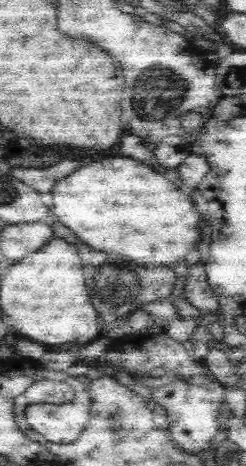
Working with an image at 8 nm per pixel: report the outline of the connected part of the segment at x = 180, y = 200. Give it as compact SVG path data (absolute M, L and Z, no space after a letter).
M120 155L120 157L104 157L104 159L98 159L98 161L92 161L92 163L88 163L88 165L84 165L84 167L80 167L80 169L76 169L72 175L68 175L66 179L62 179L62 181L57 181L50 191L50 197L52 197L52 205L50 207L52 211L52 215L65 225L80 241L84 241L86 245L90 245L92 249L96 249L96 251L104 251L104 255L121 255L124 256L133 262L136 265L140 265L141 267L158 267L160 265L168 265L168 263L174 263L178 257L184 257L186 255L186 251L184 249L188 249L190 247L190 243L194 243L194 239L196 239L196 235L198 235L198 229L196 229L196 219L194 217L198 217L196 213L194 213L194 205L190 205L188 203L188 199L184 197L184 195L180 195L162 175L158 175L158 171L154 168L150 167L147 162L143 162L132 157L128 157L128 155Z

